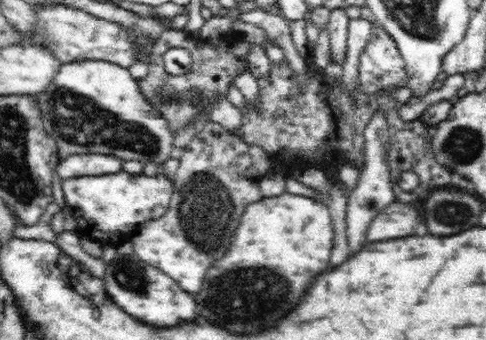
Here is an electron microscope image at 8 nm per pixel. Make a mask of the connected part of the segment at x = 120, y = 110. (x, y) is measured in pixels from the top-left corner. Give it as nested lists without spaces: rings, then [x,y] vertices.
[[[84,61],[63,64],[55,82],[46,92],[39,93],[43,125],[46,132],[56,141],[57,162],[52,173],[52,192],[54,203],[61,209],[66,206],[66,197],[62,191],[62,178],[58,174],[58,166],[69,156],[75,154],[105,154],[118,160],[138,160],[143,165],[148,162],[165,164],[166,160],[178,158],[180,149],[174,148],[175,131],[160,110],[144,96],[139,82],[124,68],[104,61]]]

